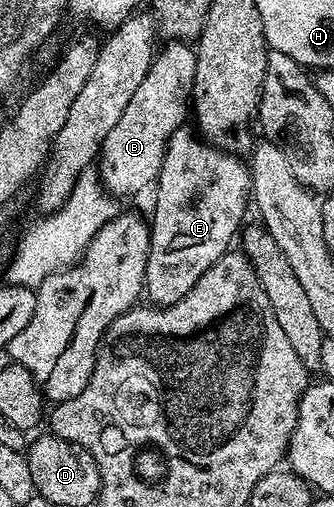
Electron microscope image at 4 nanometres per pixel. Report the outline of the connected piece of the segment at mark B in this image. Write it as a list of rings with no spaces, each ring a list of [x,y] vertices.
[[[171,41],[166,46],[156,54],[145,81],[137,85],[137,93],[133,93],[129,105],[125,105],[125,113],[121,113],[99,151],[99,181],[104,191],[112,196],[135,195],[142,187],[150,188],[159,177],[169,137],[188,122],[195,76],[195,47],[183,41]]]

